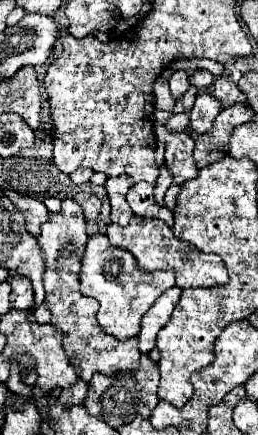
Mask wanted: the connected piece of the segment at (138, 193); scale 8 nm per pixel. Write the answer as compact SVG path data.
M150 183L132 185L130 193L128 193L128 203L130 203L134 215L144 218L159 218L165 221L170 228L173 227L173 213L167 207L162 207L154 201L154 185L150 185Z

